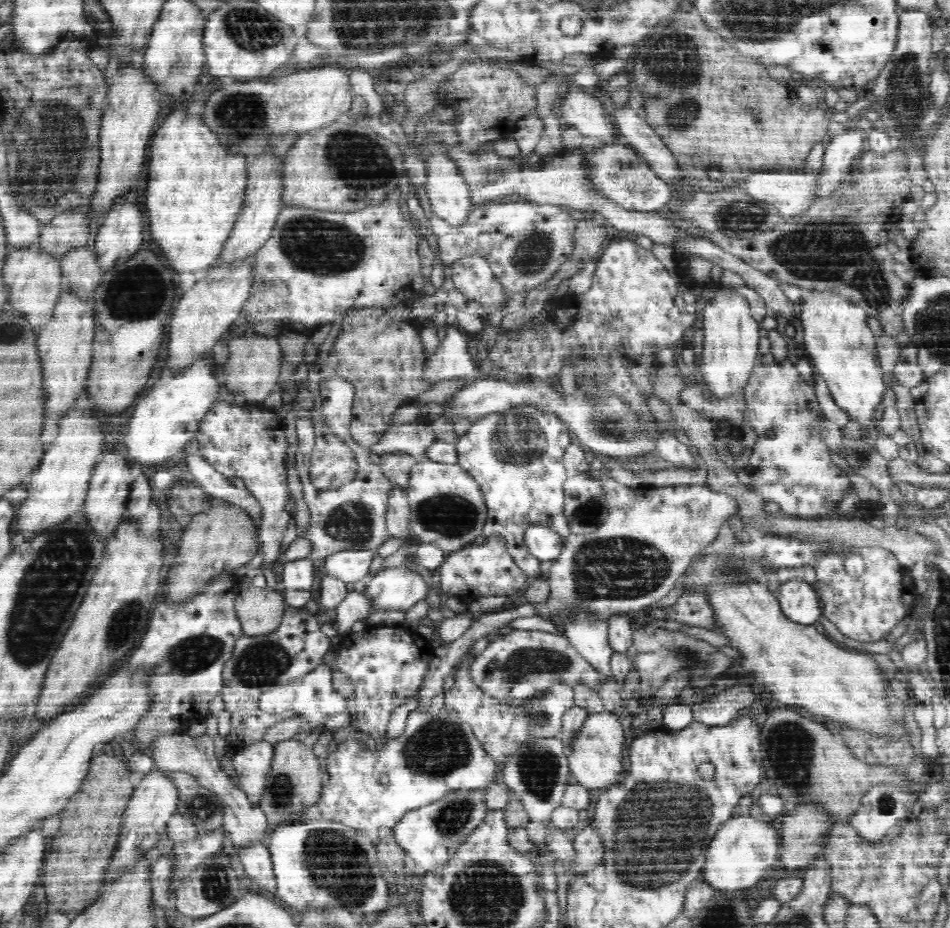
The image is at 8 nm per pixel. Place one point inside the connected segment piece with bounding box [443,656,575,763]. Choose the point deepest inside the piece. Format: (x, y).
(501, 730)

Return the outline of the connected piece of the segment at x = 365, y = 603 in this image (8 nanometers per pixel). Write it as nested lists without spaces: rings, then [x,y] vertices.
[[[356,591],[348,593],[335,609],[337,612],[335,626],[341,636],[350,632],[356,620],[366,618],[375,611],[372,599]]]

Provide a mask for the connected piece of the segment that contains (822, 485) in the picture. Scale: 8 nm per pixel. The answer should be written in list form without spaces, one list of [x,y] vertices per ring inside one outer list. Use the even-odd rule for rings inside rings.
[[[785,360],[756,364],[744,392],[746,404],[749,404],[749,411],[745,415],[746,423],[750,423],[758,435],[749,457],[753,491],[767,502],[776,502],[783,512],[794,513],[804,519],[827,518],[837,508],[836,504],[853,490],[853,485],[848,472],[832,462],[828,454],[830,450],[822,440],[819,427],[822,414],[814,390],[800,377],[795,365]],[[768,430],[774,430],[774,436],[766,435]]]

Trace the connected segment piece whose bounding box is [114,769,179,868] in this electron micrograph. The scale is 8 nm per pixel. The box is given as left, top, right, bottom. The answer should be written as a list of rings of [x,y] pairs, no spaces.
[[[151,770],[144,774],[130,798],[130,808],[126,808],[126,824],[122,824],[122,844],[118,844],[118,852],[114,852],[114,868],[118,868],[118,864],[126,864],[126,860],[130,860],[138,848],[156,848],[170,817],[176,813],[178,794],[174,780],[168,778],[164,771]]]

